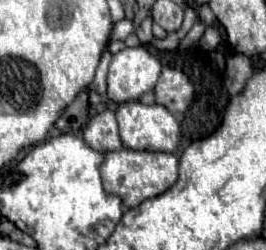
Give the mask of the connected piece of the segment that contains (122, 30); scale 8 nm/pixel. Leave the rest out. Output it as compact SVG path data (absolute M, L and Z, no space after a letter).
M124 18L120 20L119 23L114 24L113 31L110 35L110 40L125 41L125 37L127 37L129 33L133 33L133 31L135 31L135 25L133 21Z

